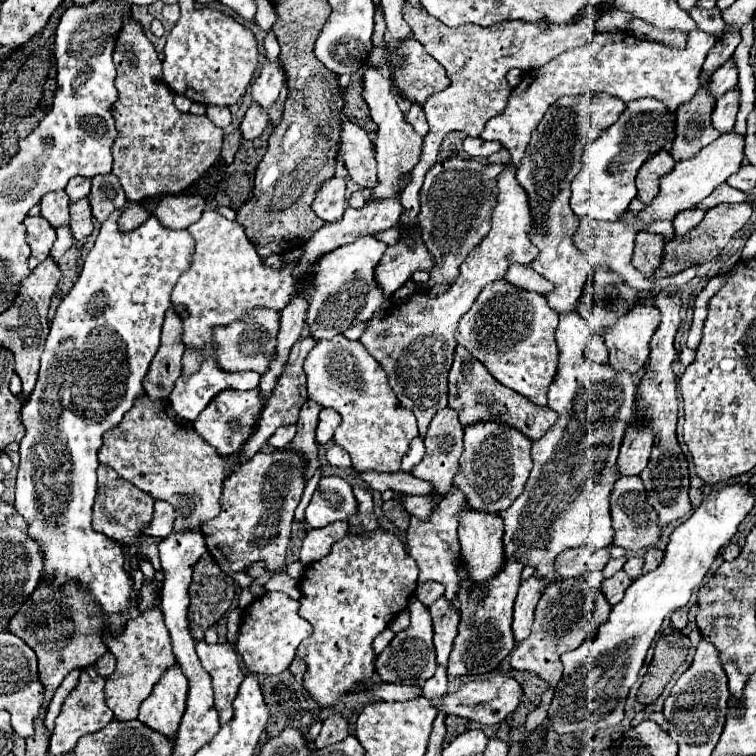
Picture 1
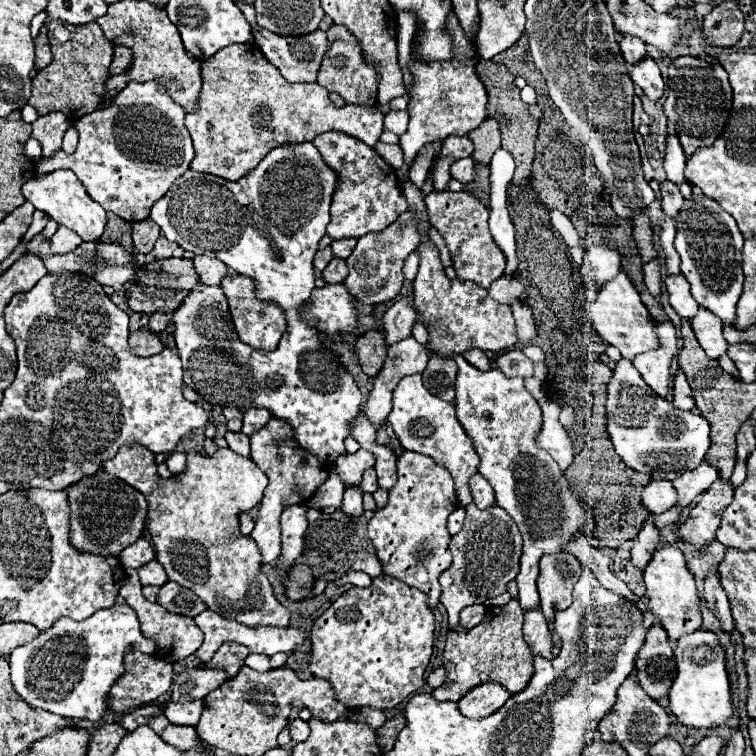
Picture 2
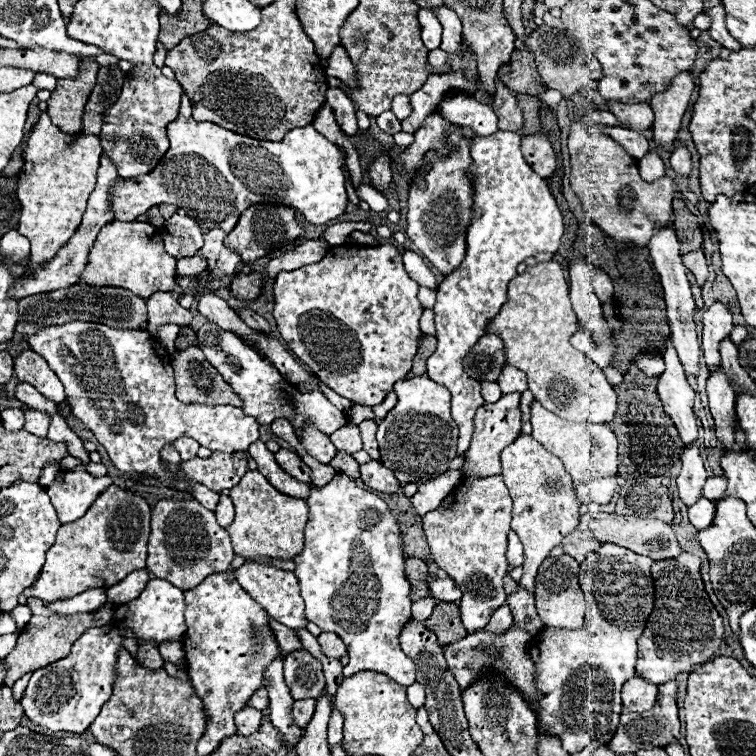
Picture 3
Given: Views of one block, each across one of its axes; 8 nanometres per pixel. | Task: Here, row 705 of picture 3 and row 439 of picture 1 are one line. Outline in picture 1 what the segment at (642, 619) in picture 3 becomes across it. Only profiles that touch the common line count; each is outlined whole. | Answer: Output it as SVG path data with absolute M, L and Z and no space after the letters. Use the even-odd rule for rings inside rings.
M572 312L562 314L556 330L556 342L560 350L558 358L558 374L548 390L548 406L558 412L558 420L548 430L546 436L532 444L532 460L534 468L526 482L524 492L516 498L516 502L500 512L504 520L504 552L506 556L518 558L522 564L532 564L536 574L542 578L554 578L554 558L576 546L591 546L592 550L606 548L614 540L612 514L610 514L610 490L614 482L620 478L616 468L618 448L624 436L624 430L630 424L630 414L634 410L634 390L636 384L630 374L624 370L616 370L610 364L594 364L584 356L584 346L594 330L586 324L586 320Z

